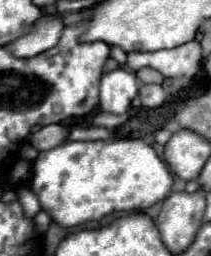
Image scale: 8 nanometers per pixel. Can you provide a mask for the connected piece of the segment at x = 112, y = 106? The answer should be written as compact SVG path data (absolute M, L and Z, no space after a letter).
M115 69L101 79L101 95L99 95L99 107L101 111L113 113L113 115L125 115L131 109L131 101L137 97L139 85L135 73L129 73L125 69Z

